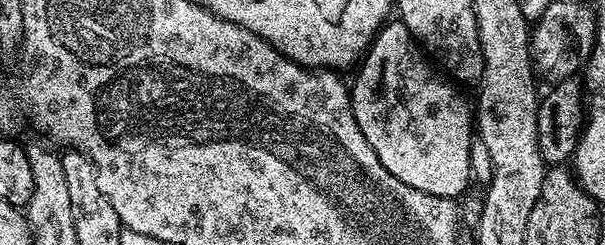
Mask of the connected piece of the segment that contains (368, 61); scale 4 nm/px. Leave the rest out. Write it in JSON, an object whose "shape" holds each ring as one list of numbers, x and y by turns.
{"shape":[[387,22,375,35,357,68,359,71,354,79,354,87,352,83,349,88,350,104,356,125,360,125,360,133,364,133,376,157,380,157,380,165,384,165,392,177,404,181,404,185,412,189,420,189,441,199,457,200,470,183,470,138,473,140,476,135,476,119,471,104,469,107,454,92,455,84,443,78,432,63,430,68,429,62,431,60,424,54,414,34,403,23]]}

